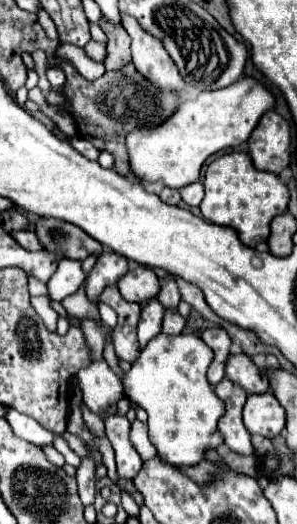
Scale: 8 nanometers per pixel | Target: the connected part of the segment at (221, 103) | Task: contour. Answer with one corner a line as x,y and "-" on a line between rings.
243,77
243,79
235,81
231,87
225,87
219,91
203,91
195,99
183,101
179,105
179,109
175,111
175,115
171,119
167,119
167,123
153,127
153,129
135,129
127,135
131,171
133,171
133,175
137,175
145,181
157,181
171,189
181,189
189,183
195,183
199,179
201,167
207,157
211,157
213,153
217,153
221,149
243,145
249,139
255,125
259,123
261,115
271,109
275,109
273,93
253,77

